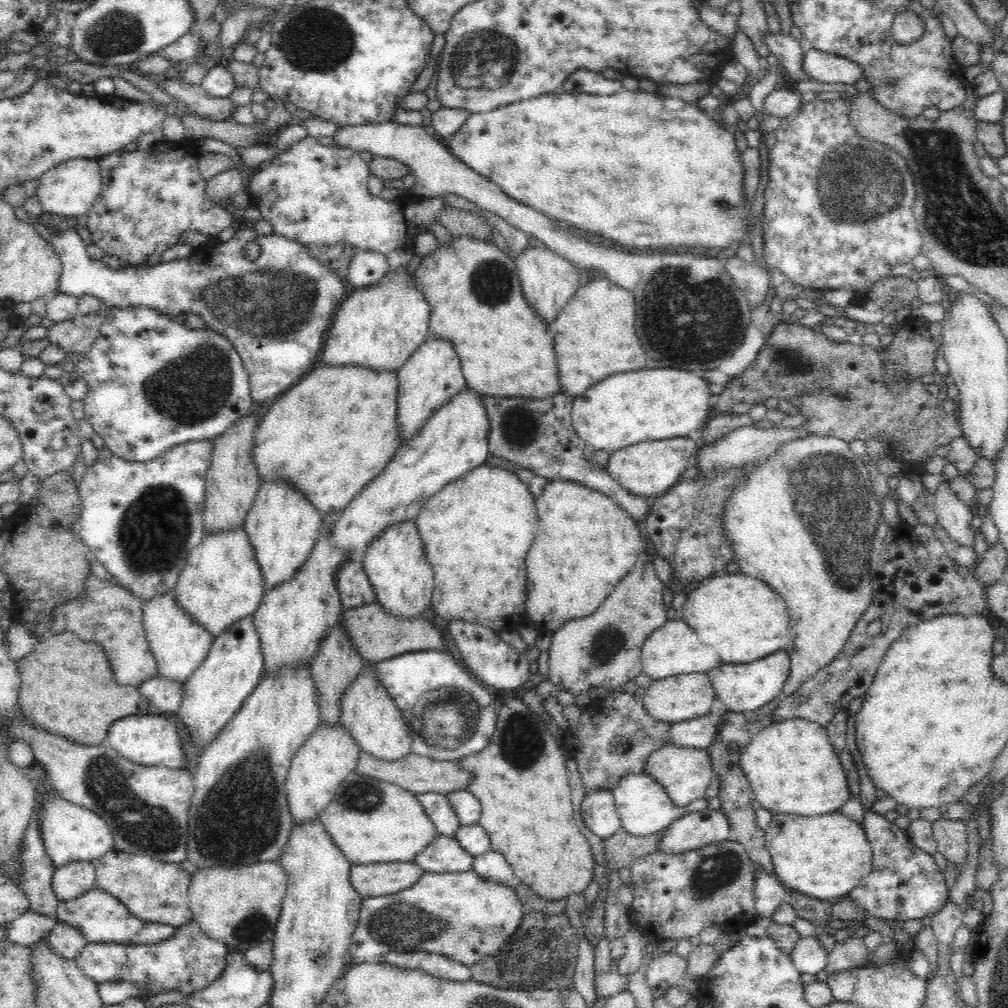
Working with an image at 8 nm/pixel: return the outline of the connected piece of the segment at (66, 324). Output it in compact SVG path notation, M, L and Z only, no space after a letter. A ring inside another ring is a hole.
M99 313L76 314L71 319L54 323L47 328L47 339L67 352L86 354L90 345L98 338L105 317Z

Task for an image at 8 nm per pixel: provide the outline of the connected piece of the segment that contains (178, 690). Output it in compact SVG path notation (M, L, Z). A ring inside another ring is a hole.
M150 677L136 686L140 695L154 708L160 715L174 715L179 710L184 694L182 683L176 683L162 677Z

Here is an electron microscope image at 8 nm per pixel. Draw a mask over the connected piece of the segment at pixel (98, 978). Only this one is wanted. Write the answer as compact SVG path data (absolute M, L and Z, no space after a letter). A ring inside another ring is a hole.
M192 920L177 927L172 938L156 944L86 943L74 959L82 973L94 982L129 981L145 986L150 995L178 990L187 997L216 981L226 966L228 953L226 944L212 940Z

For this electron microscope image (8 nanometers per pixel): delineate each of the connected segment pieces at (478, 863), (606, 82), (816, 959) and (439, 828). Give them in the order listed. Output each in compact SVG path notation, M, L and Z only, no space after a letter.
M490 849L488 852L473 856L471 869L482 879L514 887L518 879L515 878L512 867L504 858L502 853Z
M580 70L570 74L562 82L562 92L586 92L586 94L602 94L612 96L624 88L622 80L612 80L600 72Z
M816 936L800 937L792 949L791 959L800 974L816 975L825 970L828 953Z
M435 792L414 795L416 795L416 800L422 805L424 813L434 823L438 835L452 837L459 830L460 821L456 817L456 813L452 811L450 801L446 799L446 795Z

